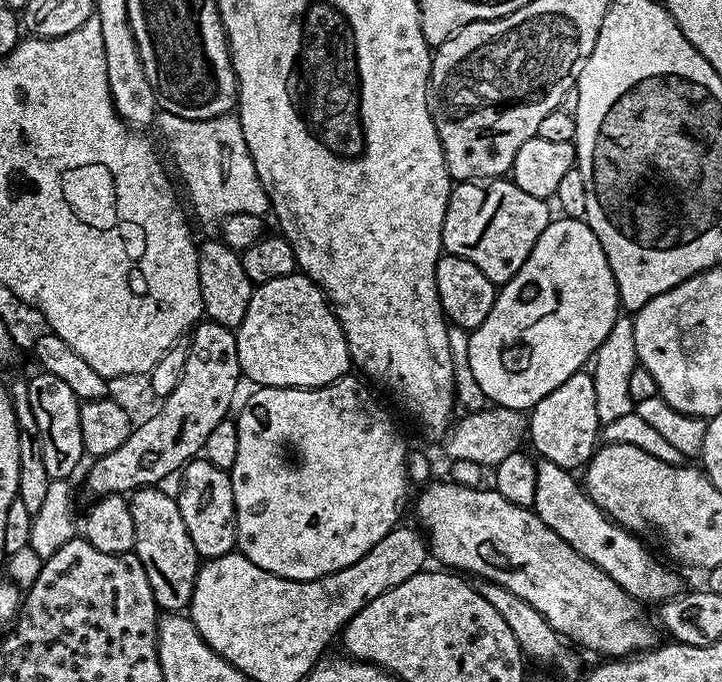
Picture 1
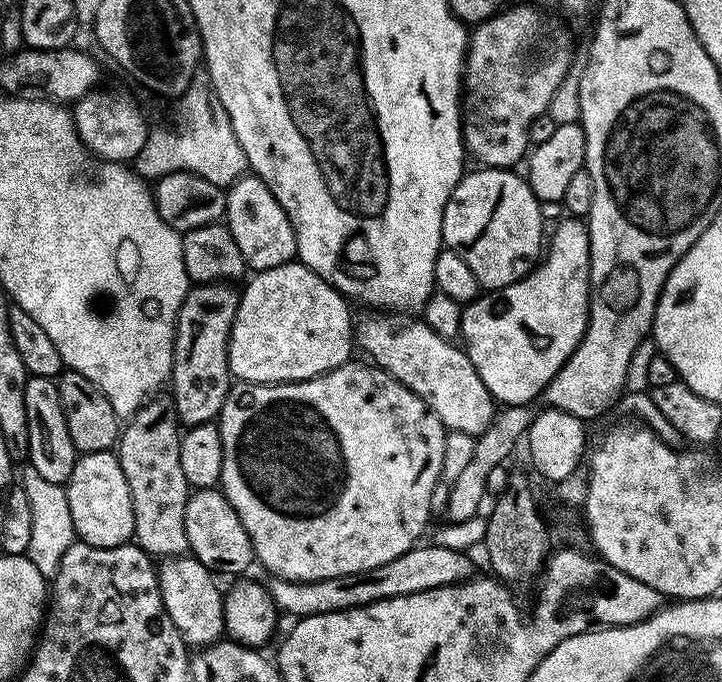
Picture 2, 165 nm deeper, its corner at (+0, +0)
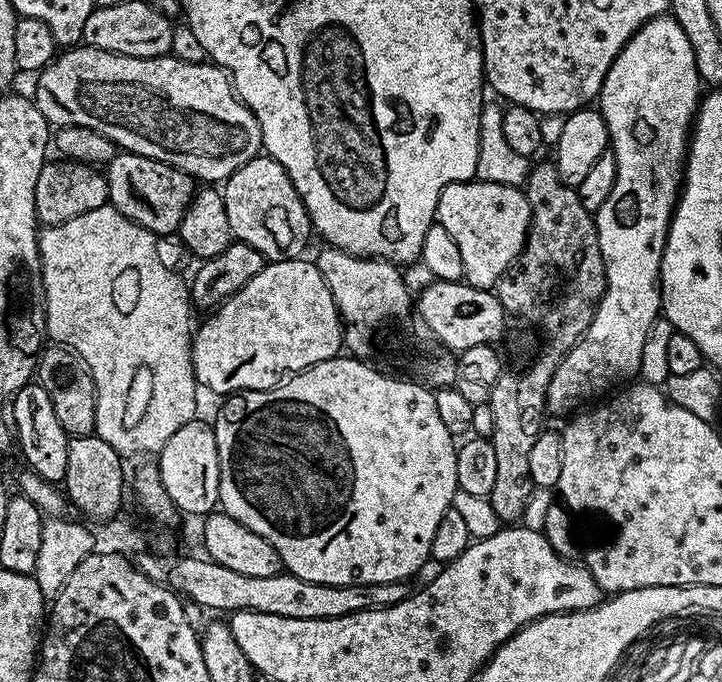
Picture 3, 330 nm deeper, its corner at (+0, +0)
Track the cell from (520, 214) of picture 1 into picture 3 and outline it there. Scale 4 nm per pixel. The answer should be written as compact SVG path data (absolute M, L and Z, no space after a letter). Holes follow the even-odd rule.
M473 178L442 190L436 207L436 220L446 226L450 238L454 238L458 251L462 253L466 283L471 288L492 290L524 249L532 221L532 207L519 187Z

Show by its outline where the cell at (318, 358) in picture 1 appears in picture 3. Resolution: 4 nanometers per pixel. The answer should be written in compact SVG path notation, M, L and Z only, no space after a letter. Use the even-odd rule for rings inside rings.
M311 259L277 260L265 263L264 269L235 296L229 296L204 321L199 321L192 337L192 368L201 389L239 394L243 391L274 388L285 378L305 372L318 362L326 362L342 348L342 321L330 288Z

